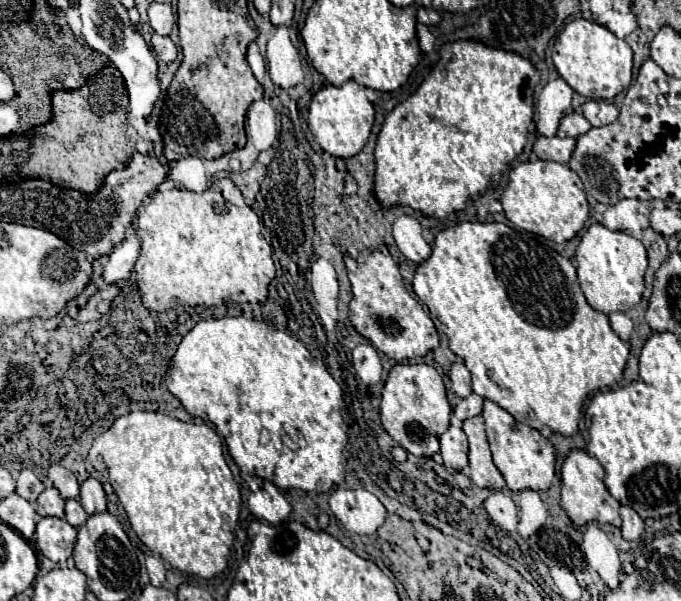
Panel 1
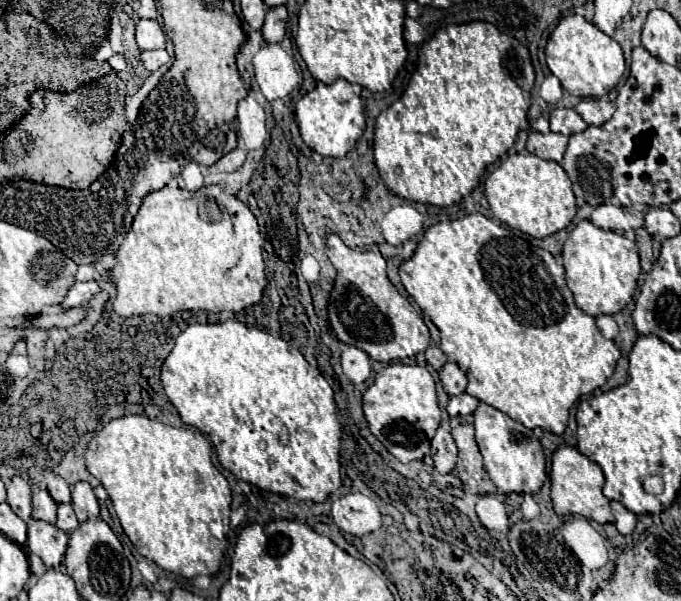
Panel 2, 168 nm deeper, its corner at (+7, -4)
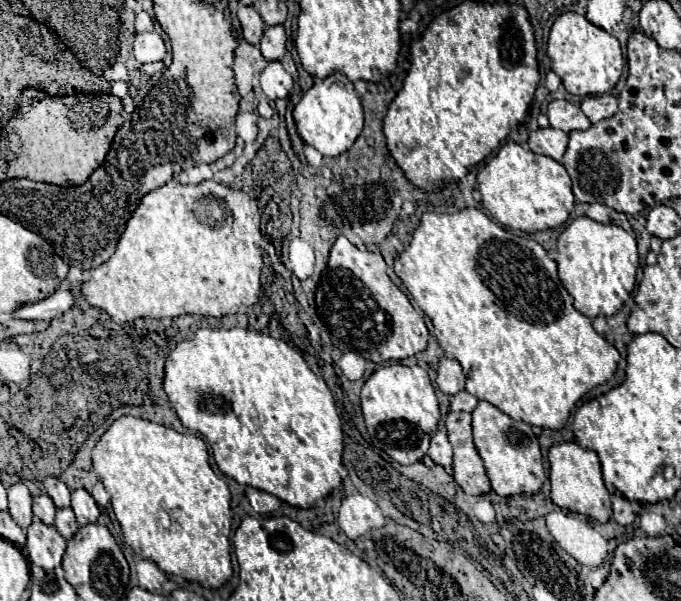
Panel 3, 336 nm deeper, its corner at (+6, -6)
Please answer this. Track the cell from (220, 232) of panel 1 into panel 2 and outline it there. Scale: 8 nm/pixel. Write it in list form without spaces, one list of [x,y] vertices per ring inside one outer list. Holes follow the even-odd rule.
[[[211,185],[211,187],[201,187],[199,191],[187,191],[187,189],[181,189],[181,187],[163,187],[155,193],[149,193],[145,199],[143,199],[143,205],[139,209],[139,213],[135,215],[133,219],[133,225],[129,229],[129,233],[125,235],[123,239],[123,245],[119,247],[117,251],[117,265],[109,271],[111,275],[111,281],[115,285],[115,299],[113,299],[113,311],[119,315],[119,317],[135,317],[135,315],[145,315],[145,313],[153,313],[153,315],[159,315],[159,317],[165,317],[165,315],[173,315],[177,311],[194,311],[194,312],[211,312],[219,313],[222,311],[241,311],[241,309],[247,309],[251,307],[253,303],[257,303],[263,295],[263,289],[267,285],[267,277],[265,277],[265,263],[263,263],[263,237],[259,233],[259,225],[257,225],[257,219],[255,215],[251,213],[251,209],[239,201],[237,197],[233,195],[227,195],[219,185]]]

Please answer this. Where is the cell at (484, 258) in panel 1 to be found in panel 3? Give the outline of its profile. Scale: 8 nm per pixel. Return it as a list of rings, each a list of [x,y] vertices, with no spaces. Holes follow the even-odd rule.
[[[462,209],[462,211],[454,213],[454,215],[424,213],[422,219],[420,219],[420,225],[412,233],[412,241],[410,241],[408,249],[402,255],[398,255],[398,259],[394,263],[394,271],[402,279],[402,283],[406,285],[406,289],[410,291],[410,295],[414,297],[418,307],[434,323],[434,335],[436,335],[440,347],[444,349],[444,353],[452,355],[462,365],[462,369],[466,373],[466,391],[470,395],[478,397],[480,401],[492,403],[494,407],[498,407],[502,413],[506,413],[508,417],[512,417],[516,421],[520,419],[520,421],[524,421],[528,425],[548,427],[548,429],[560,431],[566,425],[568,417],[570,417],[570,409],[582,399],[582,395],[586,395],[590,389],[606,383],[616,371],[616,365],[620,361],[618,349],[614,345],[610,345],[602,335],[598,335],[592,329],[592,321],[586,315],[582,315],[580,311],[574,309],[570,293],[564,289],[562,281],[558,279],[556,263],[548,257],[544,247],[538,245],[530,237],[520,237],[516,233],[510,233],[508,229],[504,229],[502,225],[498,225],[490,217],[486,217],[480,209]]]

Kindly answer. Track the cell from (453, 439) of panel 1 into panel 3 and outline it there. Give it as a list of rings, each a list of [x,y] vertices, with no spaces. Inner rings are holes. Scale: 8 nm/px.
[[[438,429],[434,435],[432,435],[432,441],[430,441],[430,451],[428,451],[430,459],[438,465],[442,465],[448,473],[452,473],[452,445],[448,441],[448,435],[444,429]]]

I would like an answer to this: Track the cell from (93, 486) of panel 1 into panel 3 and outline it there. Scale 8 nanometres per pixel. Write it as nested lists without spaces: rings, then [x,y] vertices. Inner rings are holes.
[[[76,489],[72,493],[72,509],[74,509],[80,525],[96,523],[98,515],[100,515],[100,509],[98,509],[96,501],[92,499],[92,495],[86,489]]]

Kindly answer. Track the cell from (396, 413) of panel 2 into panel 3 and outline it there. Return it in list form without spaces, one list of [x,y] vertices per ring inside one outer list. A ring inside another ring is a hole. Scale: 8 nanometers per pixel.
[[[397,361],[378,365],[370,379],[364,383],[360,401],[368,435],[378,449],[388,453],[400,465],[422,461],[422,457],[428,453],[430,437],[436,433],[440,419],[436,393],[426,369],[418,365],[406,367]]]

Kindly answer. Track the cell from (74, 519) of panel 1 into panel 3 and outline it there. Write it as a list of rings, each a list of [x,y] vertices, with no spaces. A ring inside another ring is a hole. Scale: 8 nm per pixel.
[[[64,507],[64,509],[56,511],[56,523],[54,525],[60,531],[60,535],[66,537],[66,539],[70,539],[80,529],[80,525],[78,525],[78,521],[74,517],[74,511],[70,507]]]

